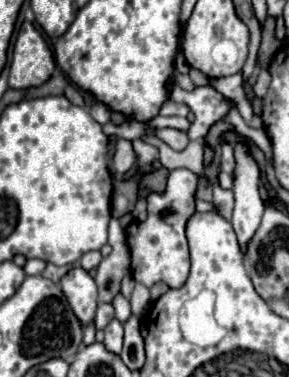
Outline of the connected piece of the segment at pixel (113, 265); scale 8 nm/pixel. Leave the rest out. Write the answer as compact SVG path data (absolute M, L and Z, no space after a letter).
M111 218L109 222L108 244L111 244L113 252L101 260L95 274L95 282L99 286L99 302L111 302L121 288L121 278L129 272L129 248L117 218Z

